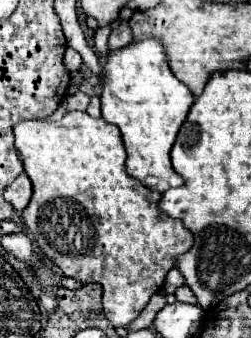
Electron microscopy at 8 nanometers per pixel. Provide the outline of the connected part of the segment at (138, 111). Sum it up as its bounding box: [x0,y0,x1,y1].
[101,39,195,193]

